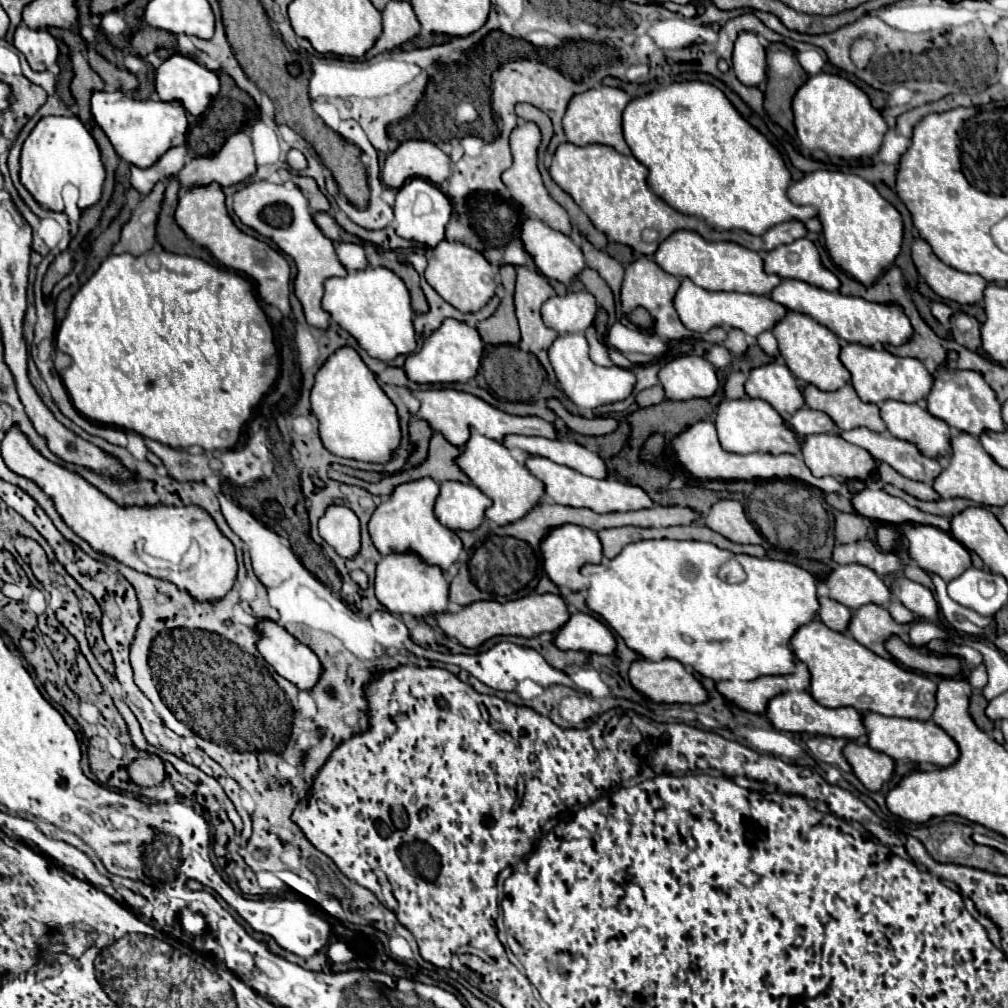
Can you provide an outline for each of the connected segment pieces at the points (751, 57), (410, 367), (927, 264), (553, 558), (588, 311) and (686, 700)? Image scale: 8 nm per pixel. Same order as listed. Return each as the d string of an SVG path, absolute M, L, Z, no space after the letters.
M740 32L734 44L734 72L742 84L760 86L766 82L766 50L756 32Z
M446 318L442 326L432 332L432 336L424 342L420 352L410 354L404 364L406 376L416 382L416 384L452 384L452 382L468 382L470 378L476 376L480 368L480 358L482 358L484 342L476 328Z
M916 238L912 246L912 260L918 276L944 300L954 300L958 304L976 304L984 298L986 280L978 274L966 274L954 270L940 262L930 244Z
M566 524L566 526L554 528L542 540L542 556L544 556L544 572L548 574L548 578L560 588L578 592L578 590L588 588L588 580L580 574L580 568L588 562L592 562L592 564L602 562L602 546L600 546L598 534L594 530L582 528L576 524Z
M568 292L566 296L554 296L548 302L544 302L542 306L542 320L548 328L556 330L558 334L566 334L566 332L584 332L594 316L596 316L596 298L590 292Z
M666 658L662 662L650 662L650 660L636 660L630 666L630 682L632 686L644 694L646 698L654 702L666 702L666 704L702 704L708 700L708 692L704 686L696 680L696 676L678 660Z

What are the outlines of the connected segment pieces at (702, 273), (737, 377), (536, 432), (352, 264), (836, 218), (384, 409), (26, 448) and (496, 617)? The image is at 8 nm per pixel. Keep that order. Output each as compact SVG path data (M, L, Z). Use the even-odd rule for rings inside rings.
M678 230L670 238L666 238L658 252L654 254L656 264L672 276L690 278L694 284L706 290L724 290L724 292L746 292L746 294L770 294L772 288L780 284L780 278L774 274L766 274L762 268L762 258L758 252L752 252L734 242L708 242L696 232Z
M730 372L728 378L726 378L726 384L724 384L724 394L726 398L730 400L738 400L738 398L746 398L746 392L744 392L744 382L746 382L746 376L742 372Z
M426 390L426 392L416 392L414 396L418 396L422 400L422 408L418 412L418 418L424 418L430 422L430 426L434 430L440 430L446 440L458 448L464 448L468 438L470 438L470 428L476 428L480 434L502 442L504 436L508 434L524 434L524 436L544 436L544 438L556 438L556 428L536 416L512 416L506 414L490 404L486 404L484 400L466 394L466 392L458 392L458 390Z
M338 242L336 244L336 254L340 258L340 262L344 264L344 268L348 272L356 272L356 270L364 270L368 266L368 260L364 256L364 248L358 244L346 244L346 242Z
M818 170L788 188L788 198L798 206L814 206L822 222L826 248L832 260L862 284L872 284L898 256L902 244L900 212L878 190L856 174Z
M344 346L326 360L326 364L316 374L310 402L312 412L320 422L320 438L326 450L342 458L374 464L392 460L392 454L402 440L396 406L384 394L374 372L362 362L354 348Z
M16 424L6 432L2 440L2 458L10 470L36 482L54 500L64 522L94 550L108 554L138 572L168 580L176 584L180 590L188 590L200 602L212 604L230 592L238 568L234 544L220 532L220 528L204 508L200 506L178 508L166 504L120 506L108 496L104 496L98 488L88 484L74 470L58 466L40 456L40 452L36 452L28 436L24 436L24 432ZM140 538L146 540L142 546L138 546ZM192 540L196 540L200 546L200 558L194 564L182 568L180 562L188 552ZM154 558L170 560L178 566L156 566Z
M532 592L526 598L510 600L510 602L474 602L464 606L458 614L436 614L436 620L440 628L450 636L456 638L466 648L478 648L482 642L494 638L494 636L538 636L542 632L558 632L568 622L568 606L566 602L556 594L537 594Z

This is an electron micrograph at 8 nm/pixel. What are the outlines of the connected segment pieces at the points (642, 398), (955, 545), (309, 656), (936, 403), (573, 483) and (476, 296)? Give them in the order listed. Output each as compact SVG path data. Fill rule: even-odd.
M660 386L646 388L646 390L642 390L642 392L636 396L636 404L638 404L640 408L648 408L648 406L660 404L662 400L666 400L666 396L664 396L664 388L660 388Z
M912 524L904 530L908 540L910 558L926 572L938 574L942 580L950 582L968 570L970 552L948 532L934 526Z
M260 620L258 624L258 632L260 632L260 640L256 642L256 648L258 652L264 656L264 660L280 674L284 676L286 680L294 682L300 690L310 690L318 678L320 678L320 672L322 672L322 664L318 660L318 656L308 648L304 646L302 642L298 642L286 628L282 628L280 624L276 624L274 620Z
M940 366L934 372L934 386L926 398L928 412L940 420L944 420L948 426L972 434L982 436L984 430L992 432L1004 432L1006 424L1000 416L1000 402L996 400L996 394L986 384L986 380L972 370L960 370L954 366Z
M528 456L526 468L538 480L544 482L546 494L556 504L562 504L562 506L590 508L590 510L600 512L600 514L606 514L606 512L628 512L628 510L640 510L640 508L652 508L654 506L652 498L648 496L648 492L644 492L640 486L626 484L626 482L620 482L616 478L604 478L604 480L590 478L590 476L584 476L584 474L568 468L568 466L560 466L560 464L552 462L552 460L548 460L548 458L542 458L542 456Z
M442 240L430 252L426 280L448 304L452 304L460 312L478 312L496 294L494 270L490 266L490 262L478 250L472 250L460 242Z

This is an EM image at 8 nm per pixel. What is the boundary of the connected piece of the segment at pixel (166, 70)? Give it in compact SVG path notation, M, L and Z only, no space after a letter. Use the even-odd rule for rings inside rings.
M182 54L170 56L156 70L156 92L158 92L160 100L162 102L178 100L186 108L186 112L192 114L192 116L200 116L208 108L212 98L218 94L218 90L220 90L218 76L212 70L204 68L202 64L198 64L196 60L192 60L188 56L182 56Z

